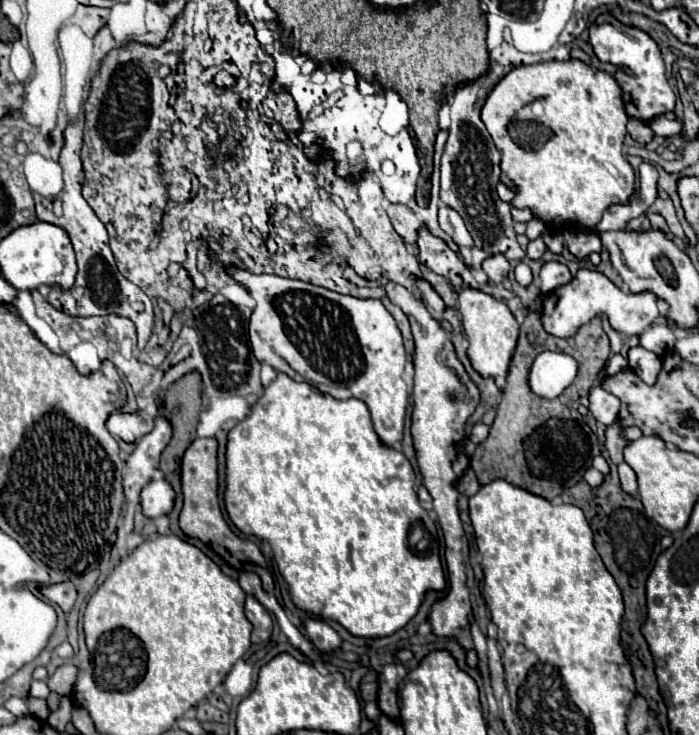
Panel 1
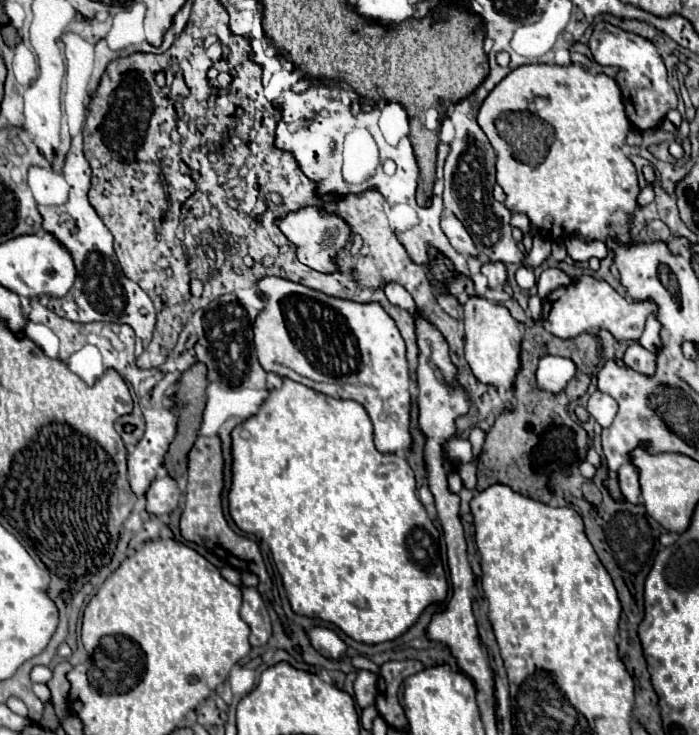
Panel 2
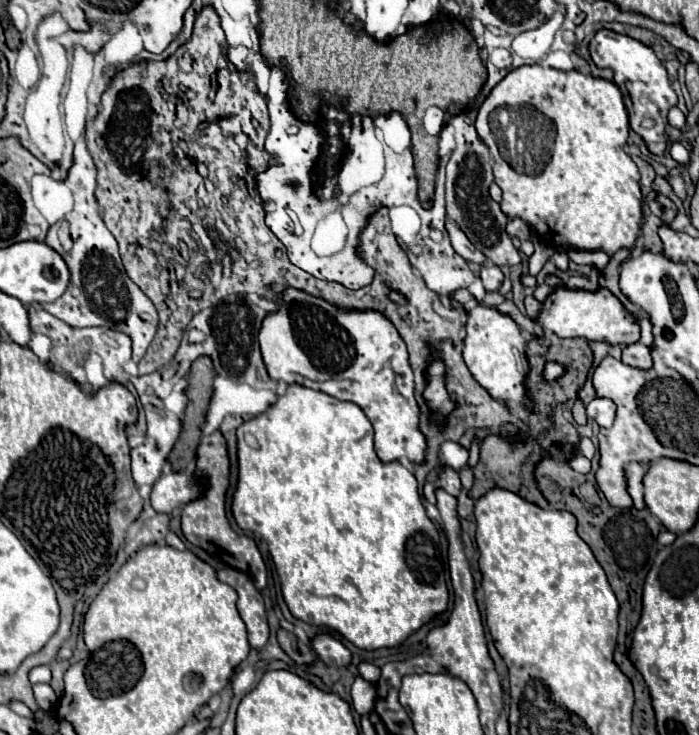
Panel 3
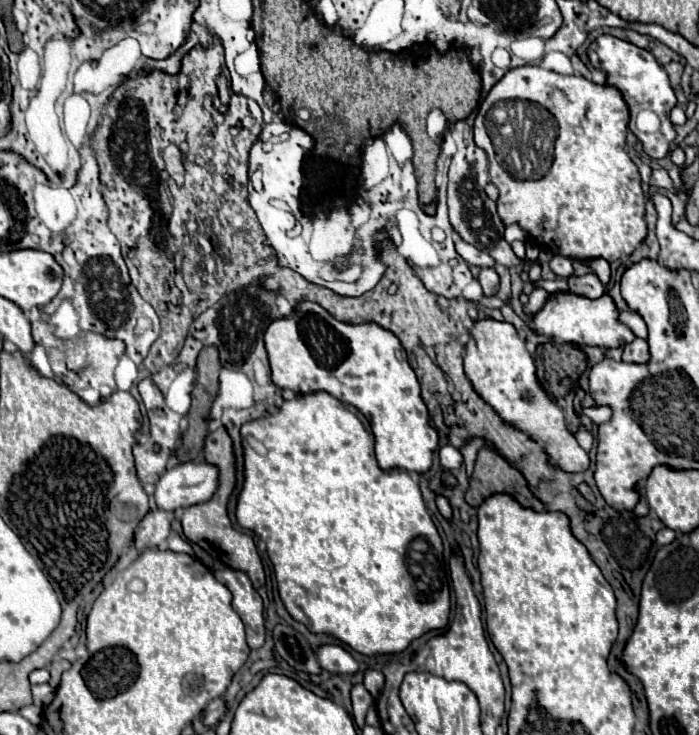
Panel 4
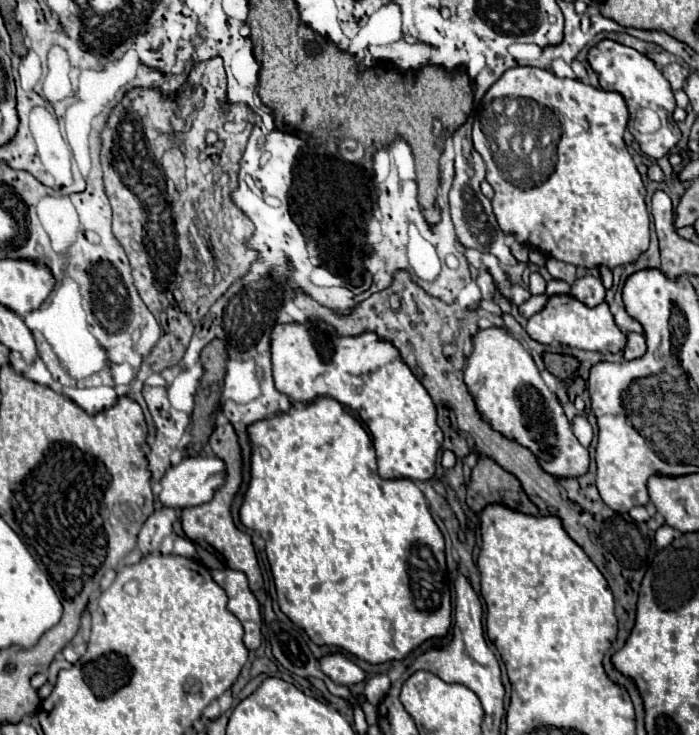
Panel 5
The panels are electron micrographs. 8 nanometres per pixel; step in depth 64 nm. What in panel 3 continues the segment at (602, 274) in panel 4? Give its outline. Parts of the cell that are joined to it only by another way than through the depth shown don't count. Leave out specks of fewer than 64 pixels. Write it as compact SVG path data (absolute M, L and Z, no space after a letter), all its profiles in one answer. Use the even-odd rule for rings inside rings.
M568 252L568 256L576 264L586 264L586 266L598 268L600 274L604 272L604 268L608 266L608 260L610 260L604 252Z

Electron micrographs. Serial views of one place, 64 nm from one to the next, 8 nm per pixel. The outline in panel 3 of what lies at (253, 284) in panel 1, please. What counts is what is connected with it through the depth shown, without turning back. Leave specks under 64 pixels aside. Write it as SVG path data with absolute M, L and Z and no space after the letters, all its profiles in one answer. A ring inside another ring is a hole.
M288 288L282 298L282 308L264 318L260 334L260 350L266 362L268 374L276 382L298 384L298 376L304 378L306 388L328 392L334 398L358 404L374 426L376 454L382 462L394 462L406 456L412 464L424 464L426 436L420 432L420 408L414 398L414 374L408 364L408 352L398 330L380 312L342 312L322 298L306 296Z

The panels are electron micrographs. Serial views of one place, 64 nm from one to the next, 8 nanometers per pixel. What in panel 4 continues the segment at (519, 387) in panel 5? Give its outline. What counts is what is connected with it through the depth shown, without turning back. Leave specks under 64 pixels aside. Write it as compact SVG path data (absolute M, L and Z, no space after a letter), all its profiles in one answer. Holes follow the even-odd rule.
M478 320L470 332L470 342L466 346L464 372L466 378L472 382L474 392L502 418L502 422L526 432L534 442L538 442L540 438L550 466L570 474L588 470L588 452L580 448L574 434L568 430L562 408L548 396L548 392L540 384L534 360L524 342L518 338L512 324Z

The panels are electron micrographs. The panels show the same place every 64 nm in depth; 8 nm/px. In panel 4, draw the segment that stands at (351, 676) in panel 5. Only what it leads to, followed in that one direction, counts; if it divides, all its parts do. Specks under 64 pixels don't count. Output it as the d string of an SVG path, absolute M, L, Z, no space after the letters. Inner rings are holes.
M334 644L322 646L318 650L318 662L324 670L332 674L354 676L358 672L358 662L342 646L334 646Z

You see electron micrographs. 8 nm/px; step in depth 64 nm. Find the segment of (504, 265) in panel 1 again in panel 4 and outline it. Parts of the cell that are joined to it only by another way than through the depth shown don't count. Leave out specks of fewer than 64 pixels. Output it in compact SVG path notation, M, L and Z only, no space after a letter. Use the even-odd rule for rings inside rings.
M484 268L480 272L480 276L478 276L478 282L480 282L482 290L484 290L484 296L494 296L496 290L498 290L500 278L498 278L498 274L496 274L494 268Z

